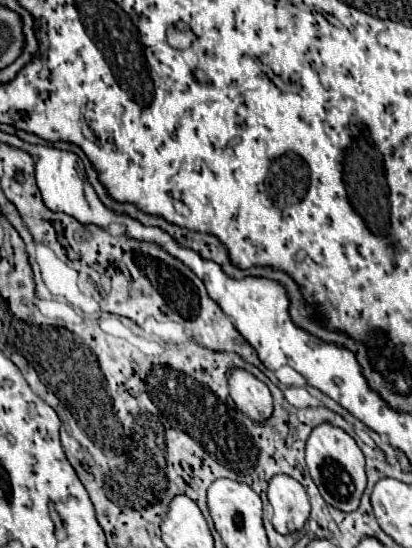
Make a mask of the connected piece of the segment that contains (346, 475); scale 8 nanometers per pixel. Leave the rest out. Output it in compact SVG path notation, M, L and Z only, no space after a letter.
M326 421L314 427L306 443L306 465L312 481L316 483L316 487L320 489L320 495L328 505L346 513L358 509L360 497L366 487L364 453L344 429L334 427L332 423L326 423Z

